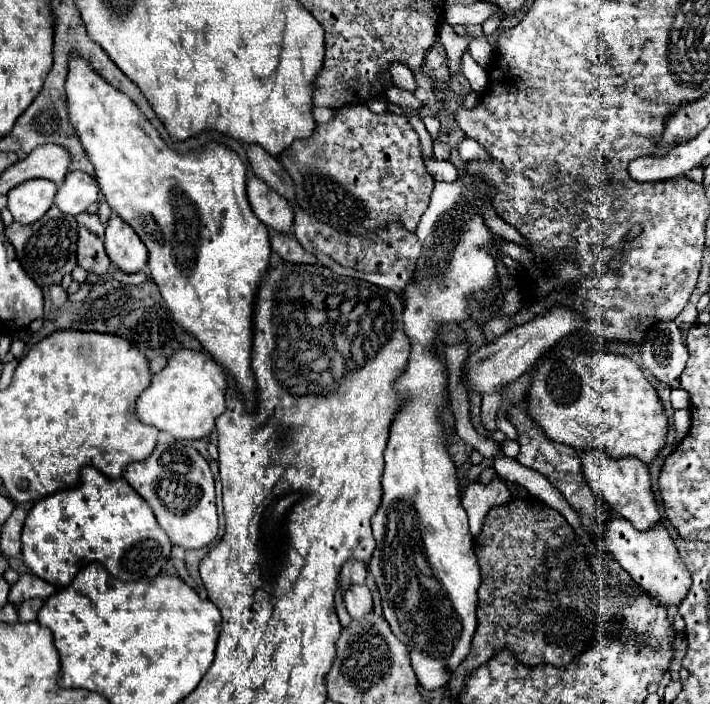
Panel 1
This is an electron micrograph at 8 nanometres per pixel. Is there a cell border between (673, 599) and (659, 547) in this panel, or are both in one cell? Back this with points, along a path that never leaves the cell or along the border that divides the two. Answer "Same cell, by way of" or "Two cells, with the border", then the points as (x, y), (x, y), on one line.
Same cell, by way of (668, 573)

